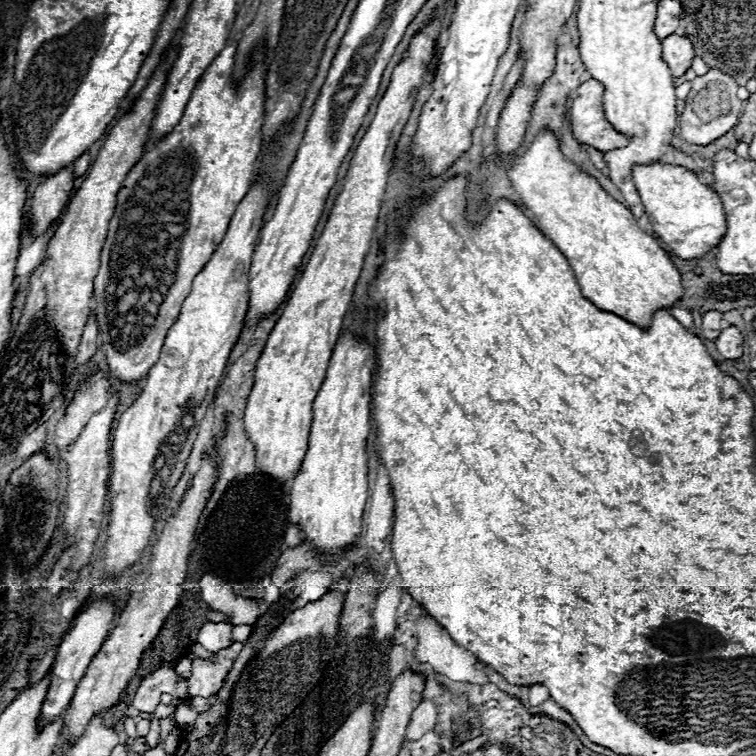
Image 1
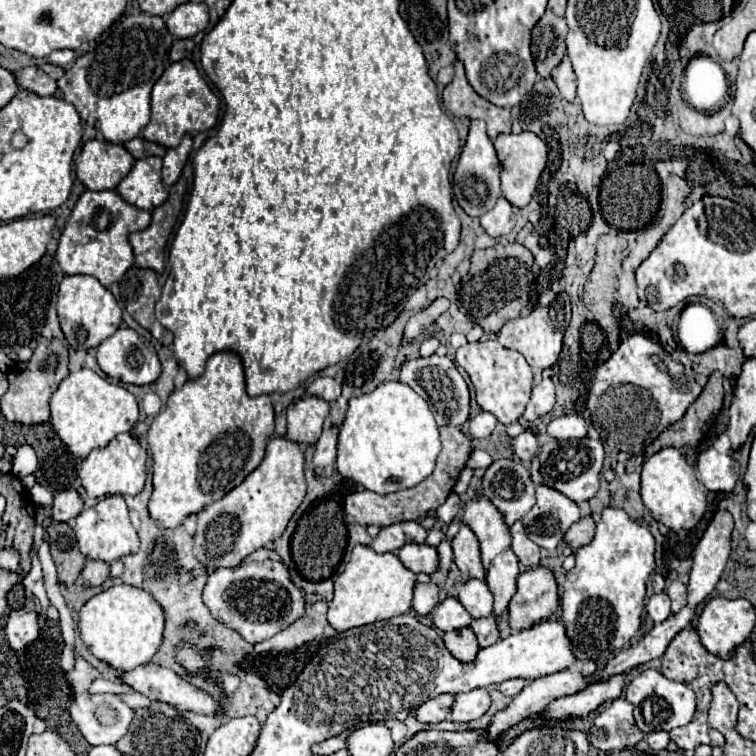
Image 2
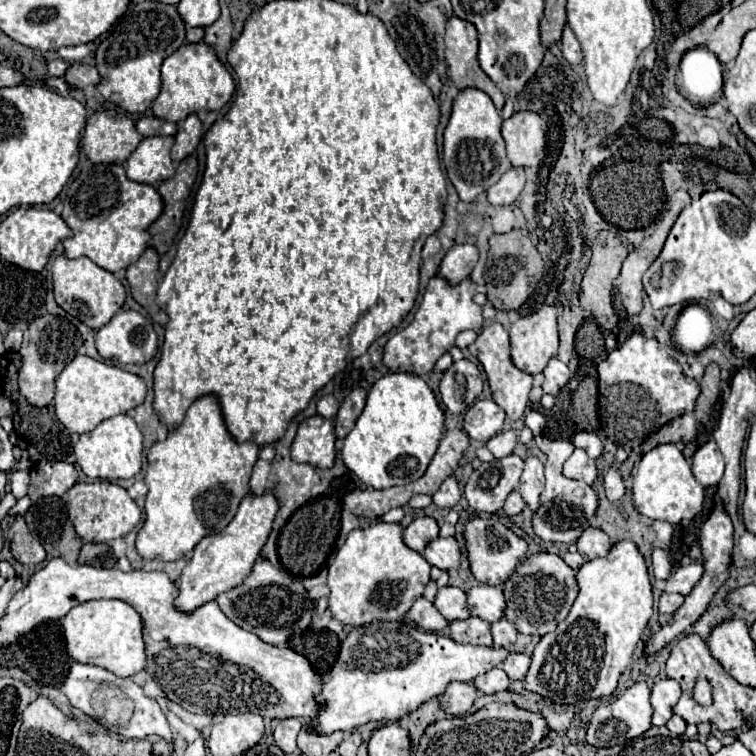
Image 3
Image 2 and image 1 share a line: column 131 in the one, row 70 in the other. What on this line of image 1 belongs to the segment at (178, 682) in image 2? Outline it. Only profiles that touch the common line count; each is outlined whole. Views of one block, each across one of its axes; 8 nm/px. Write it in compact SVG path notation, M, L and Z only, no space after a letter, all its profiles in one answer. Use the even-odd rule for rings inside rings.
M670 34L662 40L662 60L670 66L672 76L682 76L694 58L692 42L686 36Z

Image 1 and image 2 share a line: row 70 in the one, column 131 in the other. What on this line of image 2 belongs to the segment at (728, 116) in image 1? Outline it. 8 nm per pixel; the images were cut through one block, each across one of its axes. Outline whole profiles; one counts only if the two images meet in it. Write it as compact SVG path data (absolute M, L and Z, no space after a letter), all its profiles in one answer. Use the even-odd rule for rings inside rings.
M76 694L70 716L90 746L116 744L134 718L134 710L116 694Z

